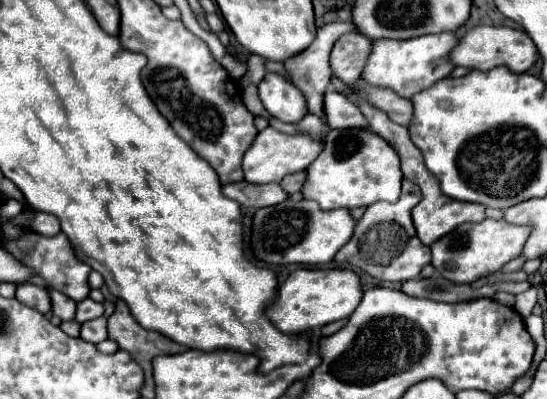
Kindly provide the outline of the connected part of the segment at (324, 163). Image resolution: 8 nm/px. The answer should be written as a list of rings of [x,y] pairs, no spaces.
[[[368,128],[330,130],[320,156],[308,166],[308,178],[302,188],[304,198],[316,200],[322,210],[370,206],[378,200],[396,202],[400,196],[402,170],[398,152],[376,132]]]

